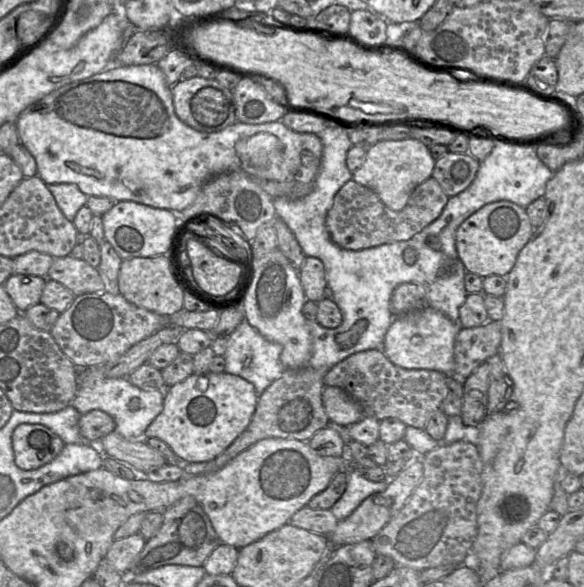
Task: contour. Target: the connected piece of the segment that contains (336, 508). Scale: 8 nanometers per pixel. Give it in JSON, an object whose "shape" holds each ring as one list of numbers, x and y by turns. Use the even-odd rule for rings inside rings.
{"shape":[[341,472,341,473,348,474,348,485,347,485,345,492,341,496,341,498,335,503,335,505,332,507,332,509,330,509,338,521,342,521,342,520,346,519,347,517,349,517,367,497,369,497,375,493,383,492,388,486,389,480,375,483,366,478,361,477,357,472]]}

